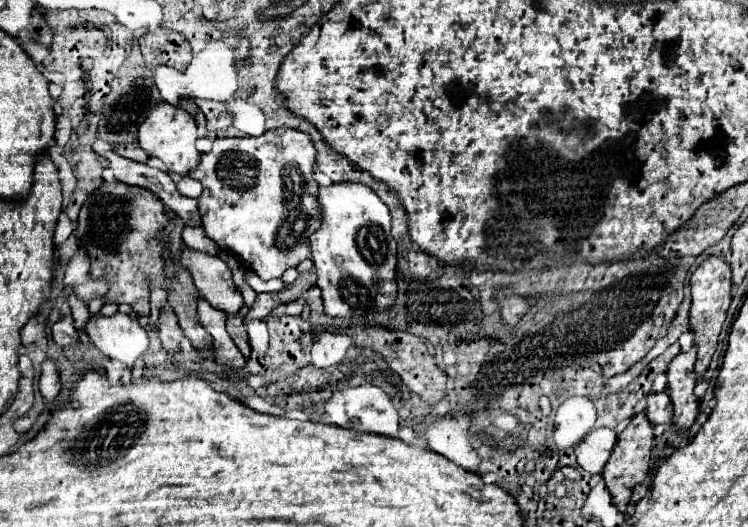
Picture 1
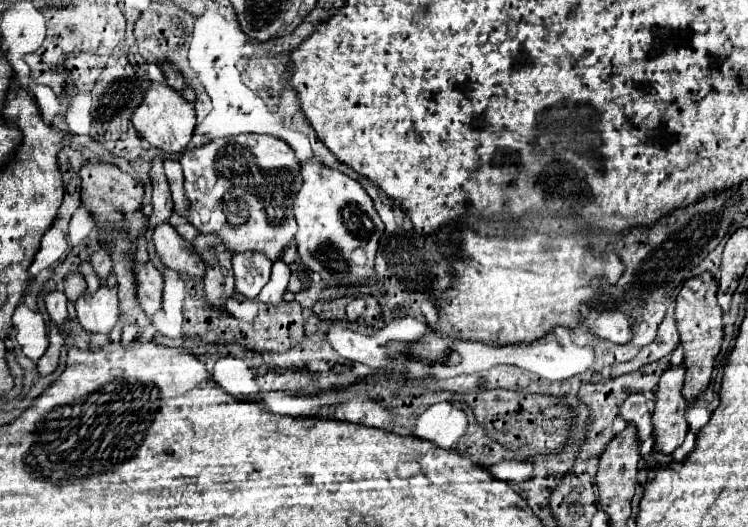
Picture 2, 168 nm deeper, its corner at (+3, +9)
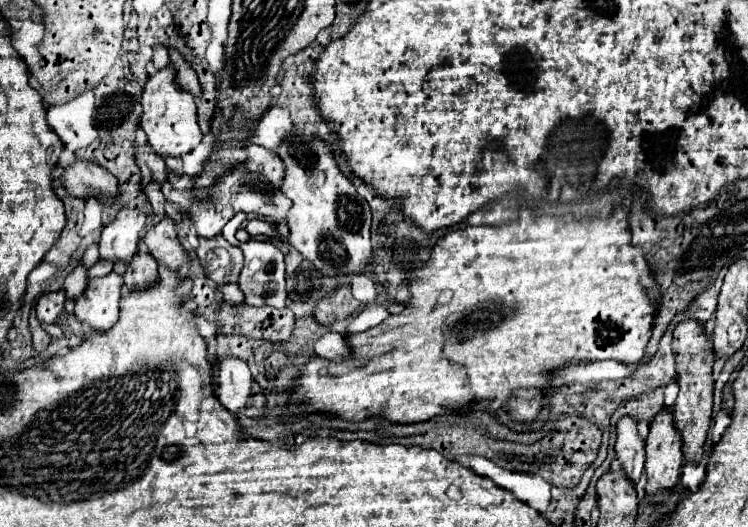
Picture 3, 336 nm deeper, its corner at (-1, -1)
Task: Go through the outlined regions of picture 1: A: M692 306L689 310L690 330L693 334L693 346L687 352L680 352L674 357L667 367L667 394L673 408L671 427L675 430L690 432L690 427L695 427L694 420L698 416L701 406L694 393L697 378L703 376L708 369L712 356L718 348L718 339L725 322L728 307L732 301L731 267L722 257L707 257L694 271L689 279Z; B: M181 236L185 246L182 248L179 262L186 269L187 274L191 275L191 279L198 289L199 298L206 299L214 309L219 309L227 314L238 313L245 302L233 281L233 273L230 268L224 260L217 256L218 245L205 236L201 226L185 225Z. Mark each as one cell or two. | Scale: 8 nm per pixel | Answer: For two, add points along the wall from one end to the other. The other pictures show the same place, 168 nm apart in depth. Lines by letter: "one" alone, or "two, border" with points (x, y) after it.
A: two, border (694, 345), (696, 354), (694, 356), (693, 370), (697, 377)
B: two, border (185, 246), (187, 245), (196, 250), (216, 255)

